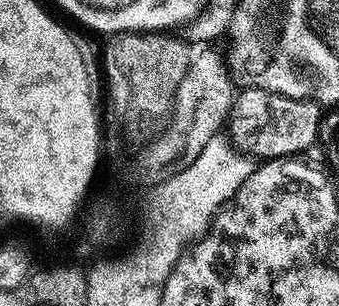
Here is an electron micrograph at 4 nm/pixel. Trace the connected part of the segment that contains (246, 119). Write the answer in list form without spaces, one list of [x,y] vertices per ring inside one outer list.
[[[242,89],[230,109],[228,140],[239,153],[254,159],[302,155],[310,144],[318,141],[323,114],[323,106],[317,101],[301,101],[263,89]]]

